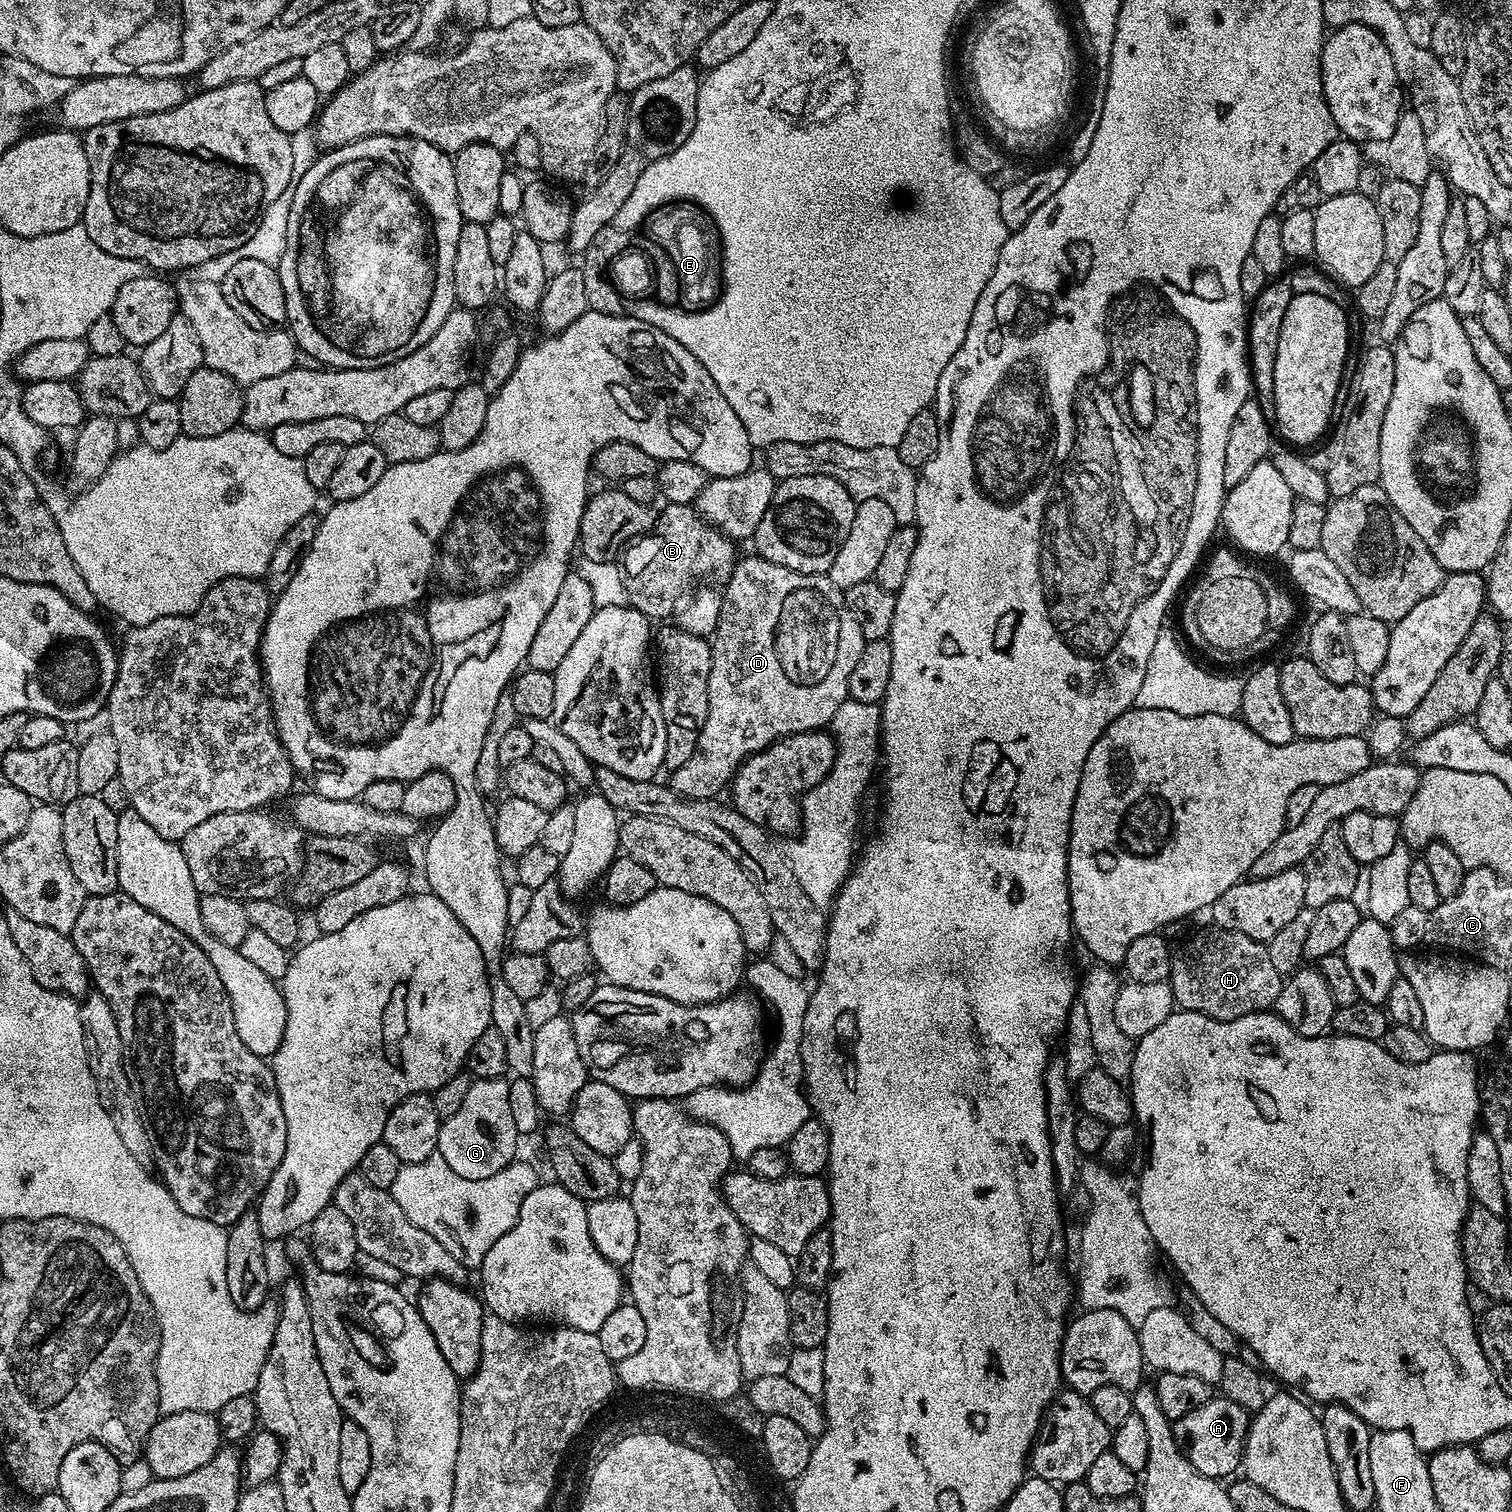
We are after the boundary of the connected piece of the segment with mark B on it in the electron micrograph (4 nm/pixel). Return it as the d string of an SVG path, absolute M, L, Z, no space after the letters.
M665 503L663 507L652 531L627 545L622 553L628 604L652 622L671 617L699 576L709 572L712 576L727 577L738 559L737 545L709 525L692 504Z

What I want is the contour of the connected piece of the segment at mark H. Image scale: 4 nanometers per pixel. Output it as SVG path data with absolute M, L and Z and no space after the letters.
M1215 926L1207 927L1186 937L1180 945L1175 945L1170 977L1173 1001L1183 1011L1197 1012L1209 1016L1211 1020L1237 1020L1238 1017L1248 1016L1252 1012L1271 1009L1280 997L1282 973L1274 970L1274 965L1270 963L1267 943L1246 938L1246 934L1222 930Z

